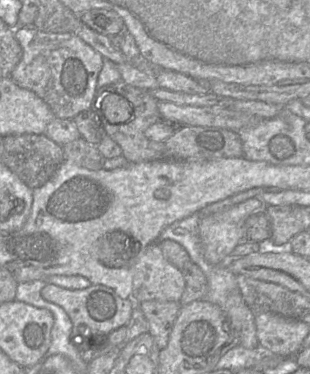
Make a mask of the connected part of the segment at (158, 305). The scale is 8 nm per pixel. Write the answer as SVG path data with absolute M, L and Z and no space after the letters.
M144 301L139 305L149 324L149 333L159 350L164 349L180 312L178 302Z

